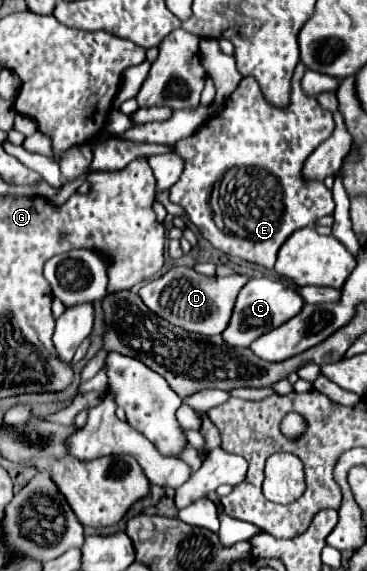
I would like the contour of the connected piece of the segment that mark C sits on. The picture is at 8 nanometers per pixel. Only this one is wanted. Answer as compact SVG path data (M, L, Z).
M270 279L248 281L236 299L232 319L230 319L228 327L224 329L222 337L228 345L250 347L250 343L256 341L260 335L264 335L264 333L272 331L274 327L280 327L282 323L292 319L302 309L302 305L304 305L304 299L296 291L284 287L278 281L270 281Z

